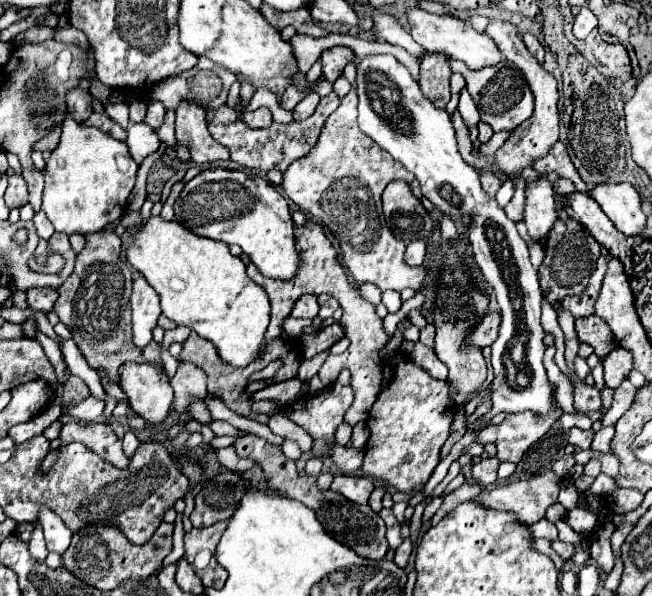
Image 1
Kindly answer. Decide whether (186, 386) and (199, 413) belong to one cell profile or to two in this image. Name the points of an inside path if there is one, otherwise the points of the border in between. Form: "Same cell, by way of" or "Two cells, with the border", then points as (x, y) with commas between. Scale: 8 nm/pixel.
Two cells, with the border (185, 416), (187, 409), (189, 409), (189, 405), (191, 405), (191, 401), (193, 401), (193, 399), (204, 400)

